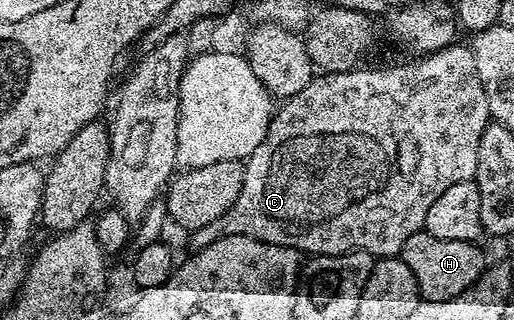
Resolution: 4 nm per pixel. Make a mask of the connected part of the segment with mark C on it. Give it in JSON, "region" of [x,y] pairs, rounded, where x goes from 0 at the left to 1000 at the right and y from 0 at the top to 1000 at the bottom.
{"region":[[[899,131],[872,138],[852,163],[821,172],[805,200],[780,200],[774,213],[710,213],[696,206],[687,222],[667,228],[625,225],[611,234],[609,250],[582,294],[560,303],[547,341],[529,353],[523,406],[512,444],[496,456],[496,469],[475,503],[477,553],[473,594],[465,594],[465,619],[418,694],[381,716],[374,728],[377,778],[399,775],[436,738],[486,738],[535,769],[558,769],[588,794],[613,800],[663,800],[671,788],[712,788],[728,806],[778,803],[784,769],[800,731],[821,722],[827,709],[831,656],[862,606],[862,594],[885,581],[885,569],[920,563],[928,544],[932,506],[932,431],[940,431],[940,406],[955,381],[955,300],[944,291],[946,253],[936,247],[936,216],[928,206],[928,169],[918,147]]]}

